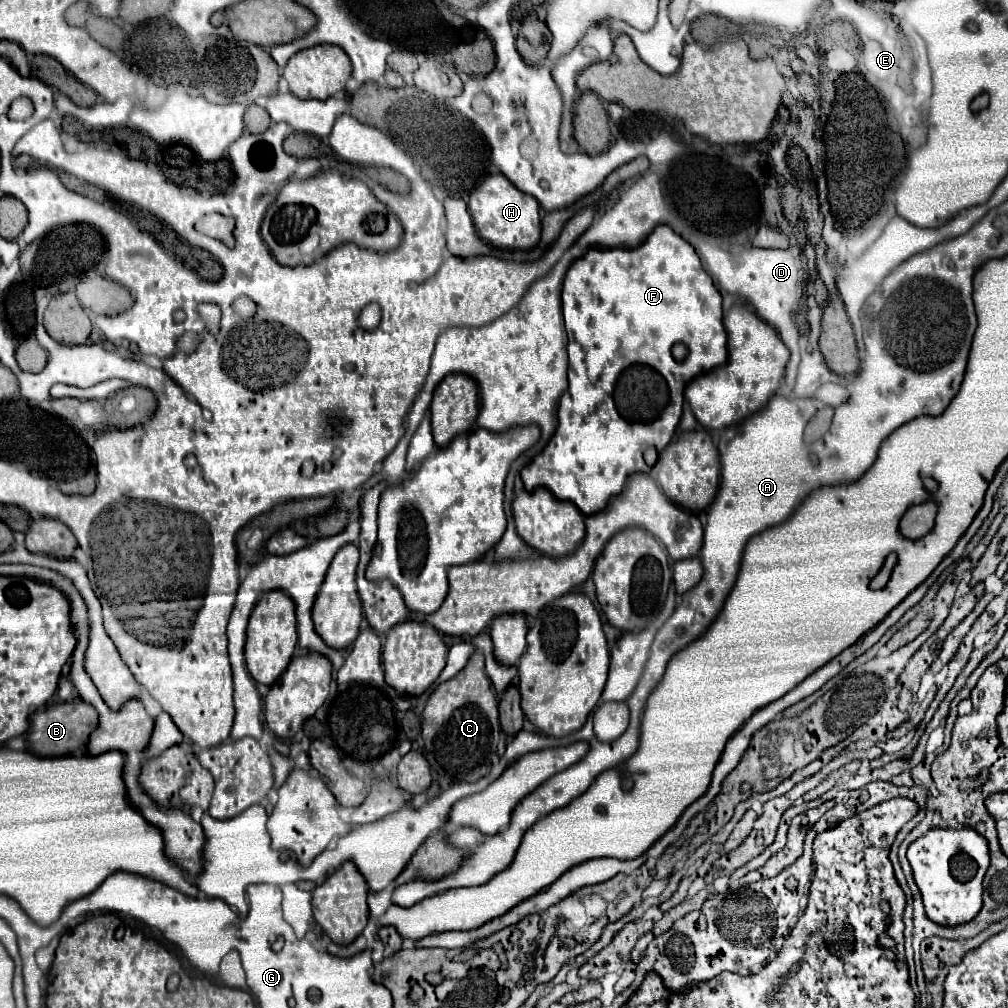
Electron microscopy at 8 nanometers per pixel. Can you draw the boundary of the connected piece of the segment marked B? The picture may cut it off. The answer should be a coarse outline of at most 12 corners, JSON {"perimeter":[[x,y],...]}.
{"perimeter":[[83,700],[31,716],[29,750],[67,756],[85,746],[97,712]]}

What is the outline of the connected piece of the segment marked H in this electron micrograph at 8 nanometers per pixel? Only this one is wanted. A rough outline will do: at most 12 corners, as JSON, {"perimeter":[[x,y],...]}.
{"perimeter":[[503,174],[469,196],[481,240],[531,250],[541,236],[539,202]]}

